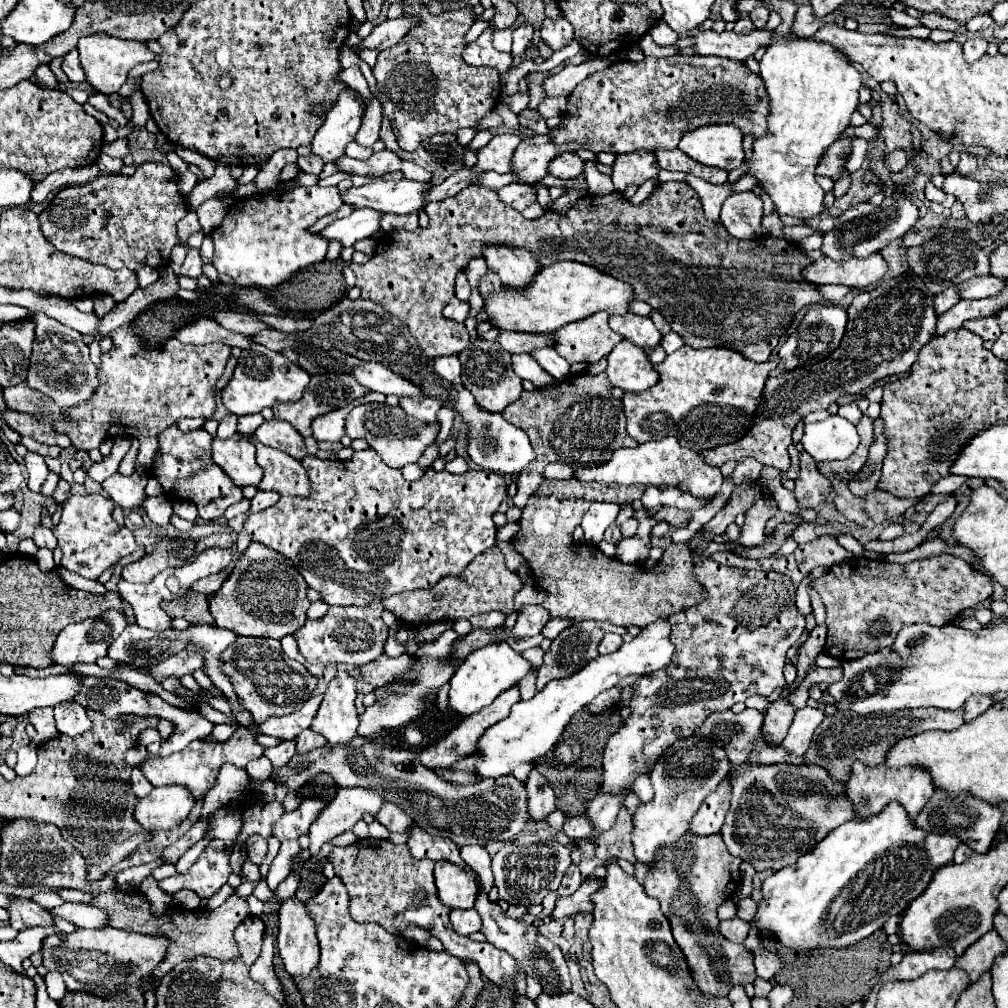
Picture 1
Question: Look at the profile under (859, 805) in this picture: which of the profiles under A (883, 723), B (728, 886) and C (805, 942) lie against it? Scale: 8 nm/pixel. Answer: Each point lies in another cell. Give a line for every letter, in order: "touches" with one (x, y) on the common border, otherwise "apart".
A: touches (863, 764)
B: apart
C: touches (885, 807)

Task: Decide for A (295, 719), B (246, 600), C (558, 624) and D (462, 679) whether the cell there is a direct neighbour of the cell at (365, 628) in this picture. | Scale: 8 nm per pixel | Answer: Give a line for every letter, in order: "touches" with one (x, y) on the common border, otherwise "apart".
A: apart
B: touches (300, 626)
C: apart
D: apart

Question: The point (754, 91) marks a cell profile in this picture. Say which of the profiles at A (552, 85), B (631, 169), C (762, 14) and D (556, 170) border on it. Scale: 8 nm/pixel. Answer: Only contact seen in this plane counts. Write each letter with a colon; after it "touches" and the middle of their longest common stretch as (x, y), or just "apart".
A: touches (587, 77)
B: touches (635, 150)
C: apart
D: touches (557, 155)

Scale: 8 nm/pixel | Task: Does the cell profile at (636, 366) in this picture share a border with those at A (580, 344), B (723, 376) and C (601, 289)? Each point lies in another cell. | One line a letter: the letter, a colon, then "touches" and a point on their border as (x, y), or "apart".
A: touches (614, 347)
B: touches (650, 386)
C: apart

